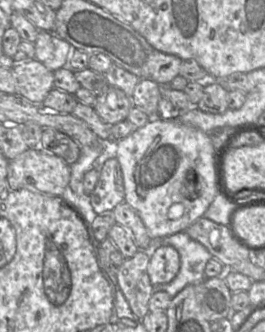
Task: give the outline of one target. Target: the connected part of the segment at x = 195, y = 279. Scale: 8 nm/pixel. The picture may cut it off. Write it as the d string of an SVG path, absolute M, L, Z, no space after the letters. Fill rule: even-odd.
M185 231L154 240L155 244L174 247L180 256L180 268L176 277L169 283L155 286L156 290L163 290L171 297L190 284L197 284L205 277L207 262L213 257L201 243L193 240Z

